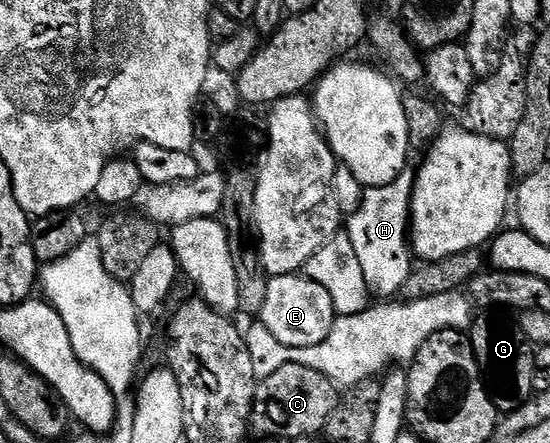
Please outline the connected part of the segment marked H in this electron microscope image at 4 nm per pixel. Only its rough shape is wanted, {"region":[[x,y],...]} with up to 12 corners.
{"region":[[406,169],[366,188],[347,232],[370,294],[396,298],[411,272]]}

